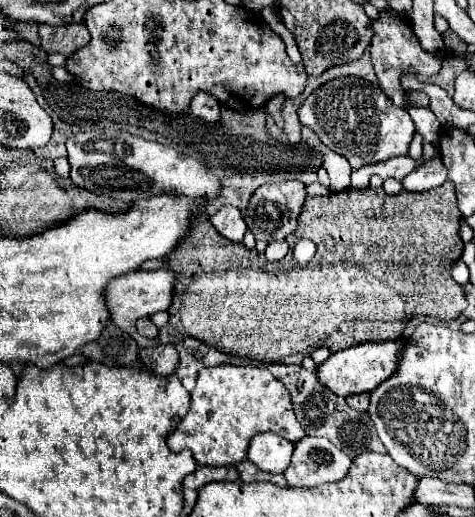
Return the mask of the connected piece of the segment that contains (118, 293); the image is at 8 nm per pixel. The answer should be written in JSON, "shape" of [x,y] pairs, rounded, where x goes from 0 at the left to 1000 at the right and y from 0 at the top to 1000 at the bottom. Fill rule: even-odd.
{"shape":[[[314,503],[314,507],[305,507],[305,515],[297,515],[297,522],[284,522],[280,530],[263,530],[263,534],[246,534],[246,538],[229,542],[217,561],[229,619],[238,627],[246,627],[255,638],[263,638],[267,646],[276,646],[280,654],[293,654],[284,623],[293,615],[305,615],[335,600],[356,596],[360,576],[364,576],[364,545],[368,545],[368,530],[347,518],[343,503]],[[301,522],[314,522],[314,526],[301,526]]]}

